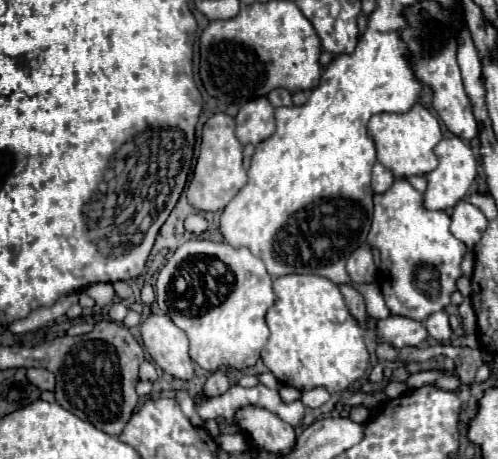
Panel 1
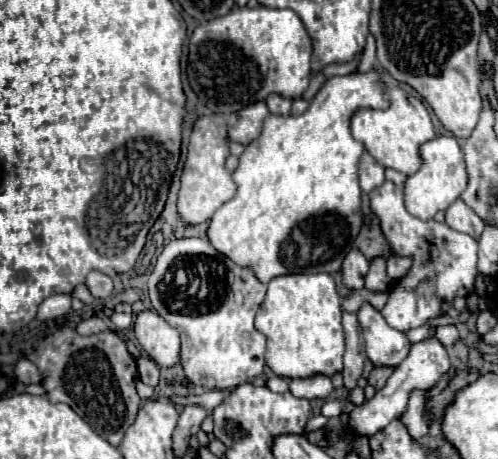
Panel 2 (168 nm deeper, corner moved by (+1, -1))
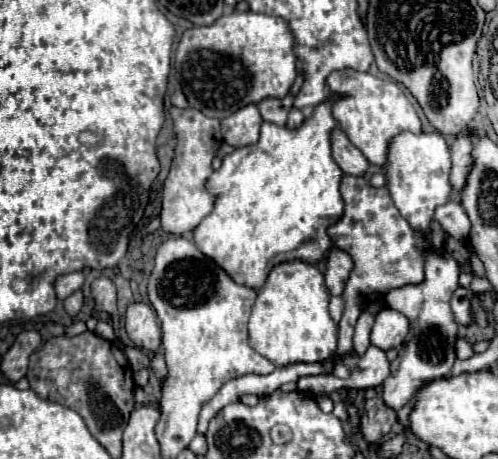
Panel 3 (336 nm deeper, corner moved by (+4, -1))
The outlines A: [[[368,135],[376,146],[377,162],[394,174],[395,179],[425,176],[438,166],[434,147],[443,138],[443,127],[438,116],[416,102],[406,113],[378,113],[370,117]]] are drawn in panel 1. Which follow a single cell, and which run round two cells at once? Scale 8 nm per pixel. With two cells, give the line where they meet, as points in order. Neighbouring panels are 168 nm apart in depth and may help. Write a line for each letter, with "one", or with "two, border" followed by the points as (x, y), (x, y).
A: one

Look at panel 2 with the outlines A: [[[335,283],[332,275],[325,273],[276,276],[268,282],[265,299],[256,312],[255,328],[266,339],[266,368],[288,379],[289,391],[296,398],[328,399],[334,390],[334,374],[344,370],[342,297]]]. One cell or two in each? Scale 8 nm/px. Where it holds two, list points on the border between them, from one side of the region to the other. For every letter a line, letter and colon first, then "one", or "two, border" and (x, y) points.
A: two, border (331, 379), (327, 375), (317, 374), (311, 377), (291, 378), (289, 380)

